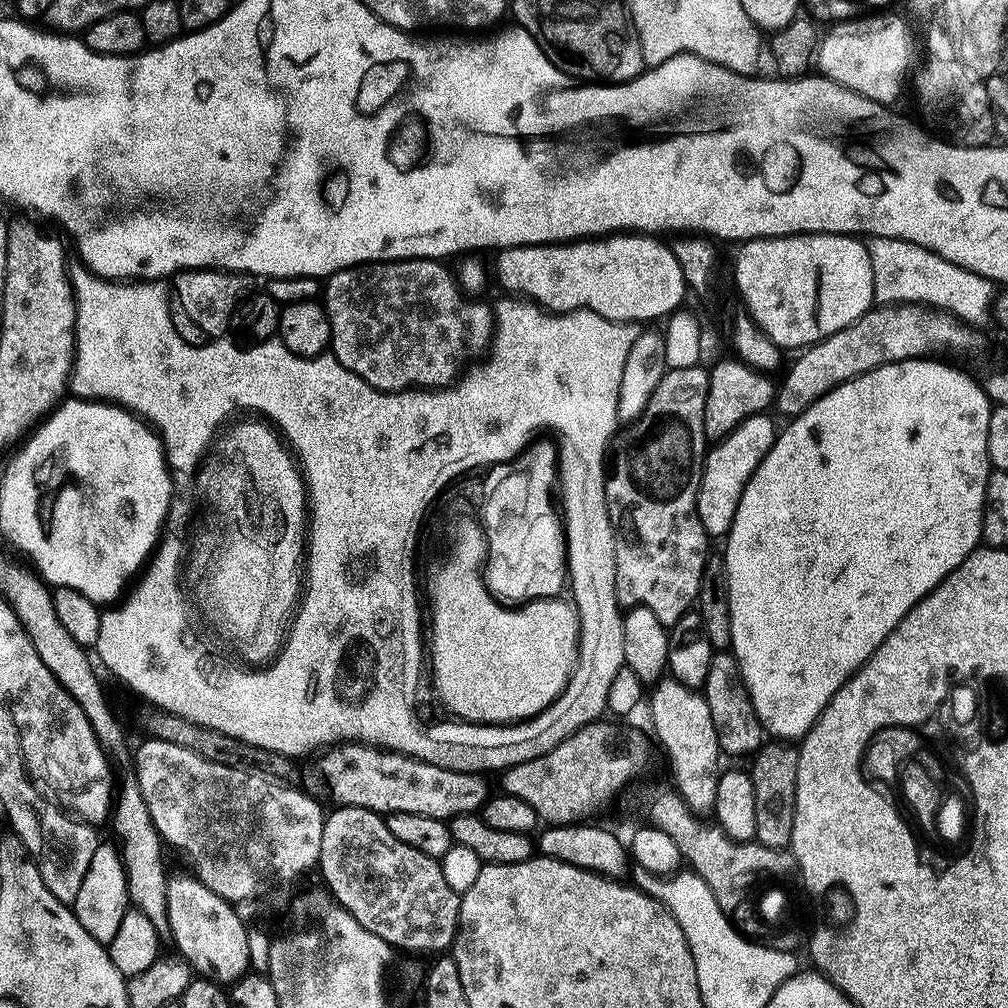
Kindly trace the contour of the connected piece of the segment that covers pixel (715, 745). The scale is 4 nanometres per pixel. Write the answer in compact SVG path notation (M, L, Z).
M664 678L651 689L650 704L651 700L652 728L672 762L672 776L676 779L675 791L697 816L711 817L718 802L722 753L718 730L714 730L714 717L710 714L706 698L695 688L687 688L682 686L682 682Z

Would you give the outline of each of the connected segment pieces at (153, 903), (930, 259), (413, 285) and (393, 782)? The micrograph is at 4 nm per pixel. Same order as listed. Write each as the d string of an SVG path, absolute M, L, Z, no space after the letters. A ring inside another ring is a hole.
M135 774L123 777L122 787L114 801L114 811L110 817L110 828L116 831L120 839L119 847L122 849L124 870L128 873L129 901L150 922L154 922L154 930L162 938L171 937L170 918L168 917L168 882L169 873L164 873L164 852L166 845L161 840L154 822L150 818L150 810L146 806L146 798L142 798L142 790L138 786Z
M872 238L867 241L868 253L874 266L874 290L876 304L918 304L935 306L949 312L957 320L969 326L984 326L993 315L993 305L998 297L997 285L965 268L946 262L937 252L914 246L905 240Z
M386 260L383 264L359 264L356 268L347 268L338 274L327 277L326 287L322 292L322 300L328 310L330 330L332 331L331 355L350 374L358 374L362 382L366 382L379 392L411 392L413 390L443 390L451 388L461 375L483 361L492 351L492 342L496 338L496 313L491 307L483 304L483 299L473 298L460 287L457 277L448 269L447 263L439 260Z
M337 744L327 749L320 758L320 776L332 795L333 805L341 808L370 810L385 818L394 814L418 814L421 818L450 822L455 816L477 815L490 799L488 784L484 781L487 779L483 775L442 770L442 766L427 764L413 756L403 756L400 752L373 748L371 744Z

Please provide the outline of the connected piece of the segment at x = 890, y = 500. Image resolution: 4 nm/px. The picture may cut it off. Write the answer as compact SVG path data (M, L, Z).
M921 358L918 360L904 360L901 364L888 364L884 368L874 370L870 374L860 376L856 380L851 380L848 384L844 384L841 388L835 388L826 398L822 398L812 408L807 408L801 416L795 417L791 421L792 424L788 429L781 431L776 438L775 446L770 450L770 454L762 462L760 469L754 474L754 478L750 482L750 486L746 488L746 494L742 496L742 502L738 506L738 518L734 518L734 526L728 531L726 543L728 549L722 553L722 559L728 570L728 585L730 586L730 614L732 615L732 647L740 669L744 675L744 681L748 687L750 698L754 702L754 710L758 710L758 718L764 723L765 733L769 737L775 738L780 742L800 742L807 736L808 731L816 725L818 718L826 710L826 706L830 706L830 702L837 694L857 676L859 672L866 666L866 662L870 662L880 647L886 642L886 638L890 638L890 634L894 634L894 630L898 630L898 626L908 615L917 608L924 599L937 588L943 585L944 581L949 579L956 571L963 568L969 563L973 552L977 551L982 544L982 514L984 513L984 499L986 498L986 486L988 485L988 477L992 475L994 469L988 460L987 439L990 431L990 418L994 405L988 399L987 392L979 383L975 384L970 377L964 372L959 372L956 368L951 368L948 364L935 364L936 360L932 358Z

